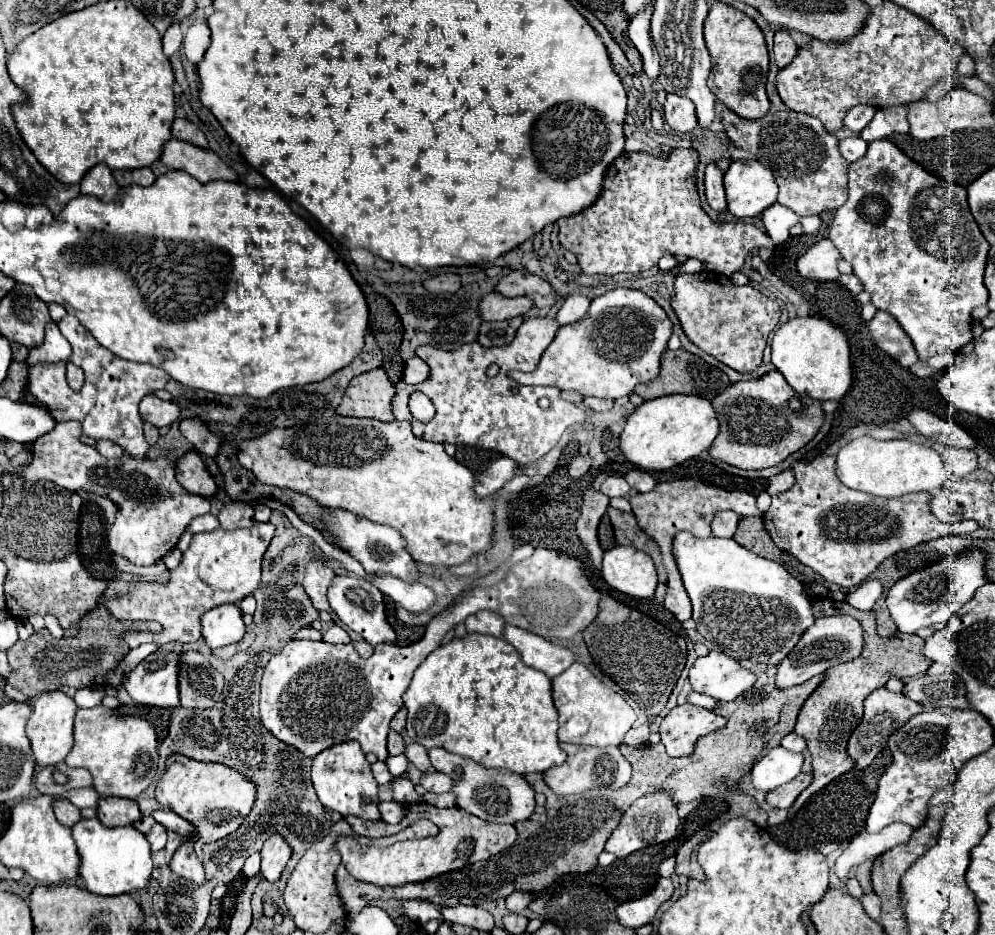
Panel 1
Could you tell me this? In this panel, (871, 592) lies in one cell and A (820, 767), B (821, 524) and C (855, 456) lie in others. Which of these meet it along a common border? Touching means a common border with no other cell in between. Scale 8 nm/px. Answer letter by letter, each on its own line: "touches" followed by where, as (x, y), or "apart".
A: touches (857, 607)
B: touches (861, 582)
C: apart

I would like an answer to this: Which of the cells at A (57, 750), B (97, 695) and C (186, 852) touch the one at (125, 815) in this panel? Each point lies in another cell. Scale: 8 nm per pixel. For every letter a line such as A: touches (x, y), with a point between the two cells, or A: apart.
A: apart
B: apart
C: apart

